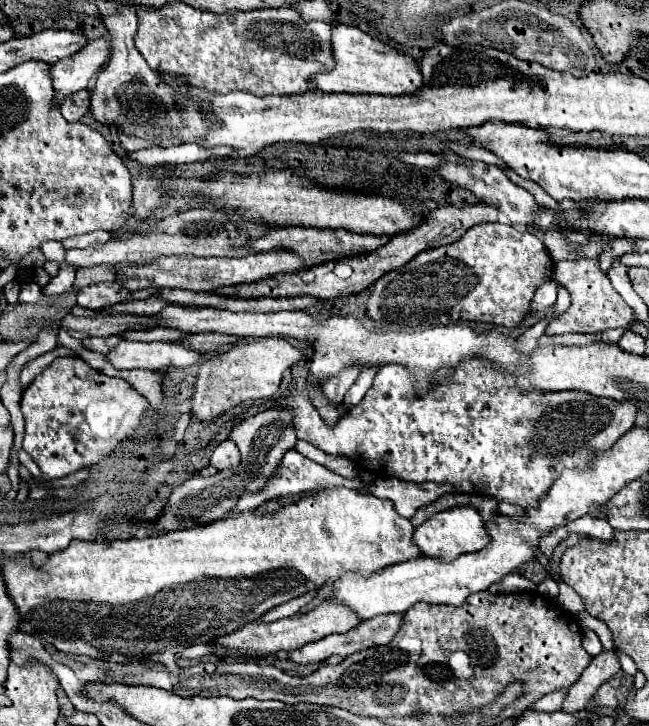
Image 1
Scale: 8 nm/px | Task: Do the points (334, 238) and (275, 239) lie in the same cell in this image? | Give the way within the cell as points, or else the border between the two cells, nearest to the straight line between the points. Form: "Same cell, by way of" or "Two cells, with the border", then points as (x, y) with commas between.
Same cell, by way of (317, 245)

